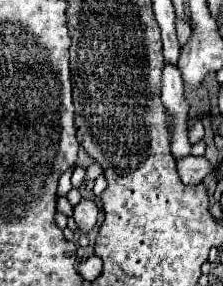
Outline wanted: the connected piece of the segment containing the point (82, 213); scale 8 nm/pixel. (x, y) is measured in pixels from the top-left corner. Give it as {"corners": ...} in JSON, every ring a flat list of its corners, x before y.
{"corners":[[81,199,81,203,73,211,73,219,75,219,81,233,89,233,95,227,97,213,99,213,97,205,91,199]]}

